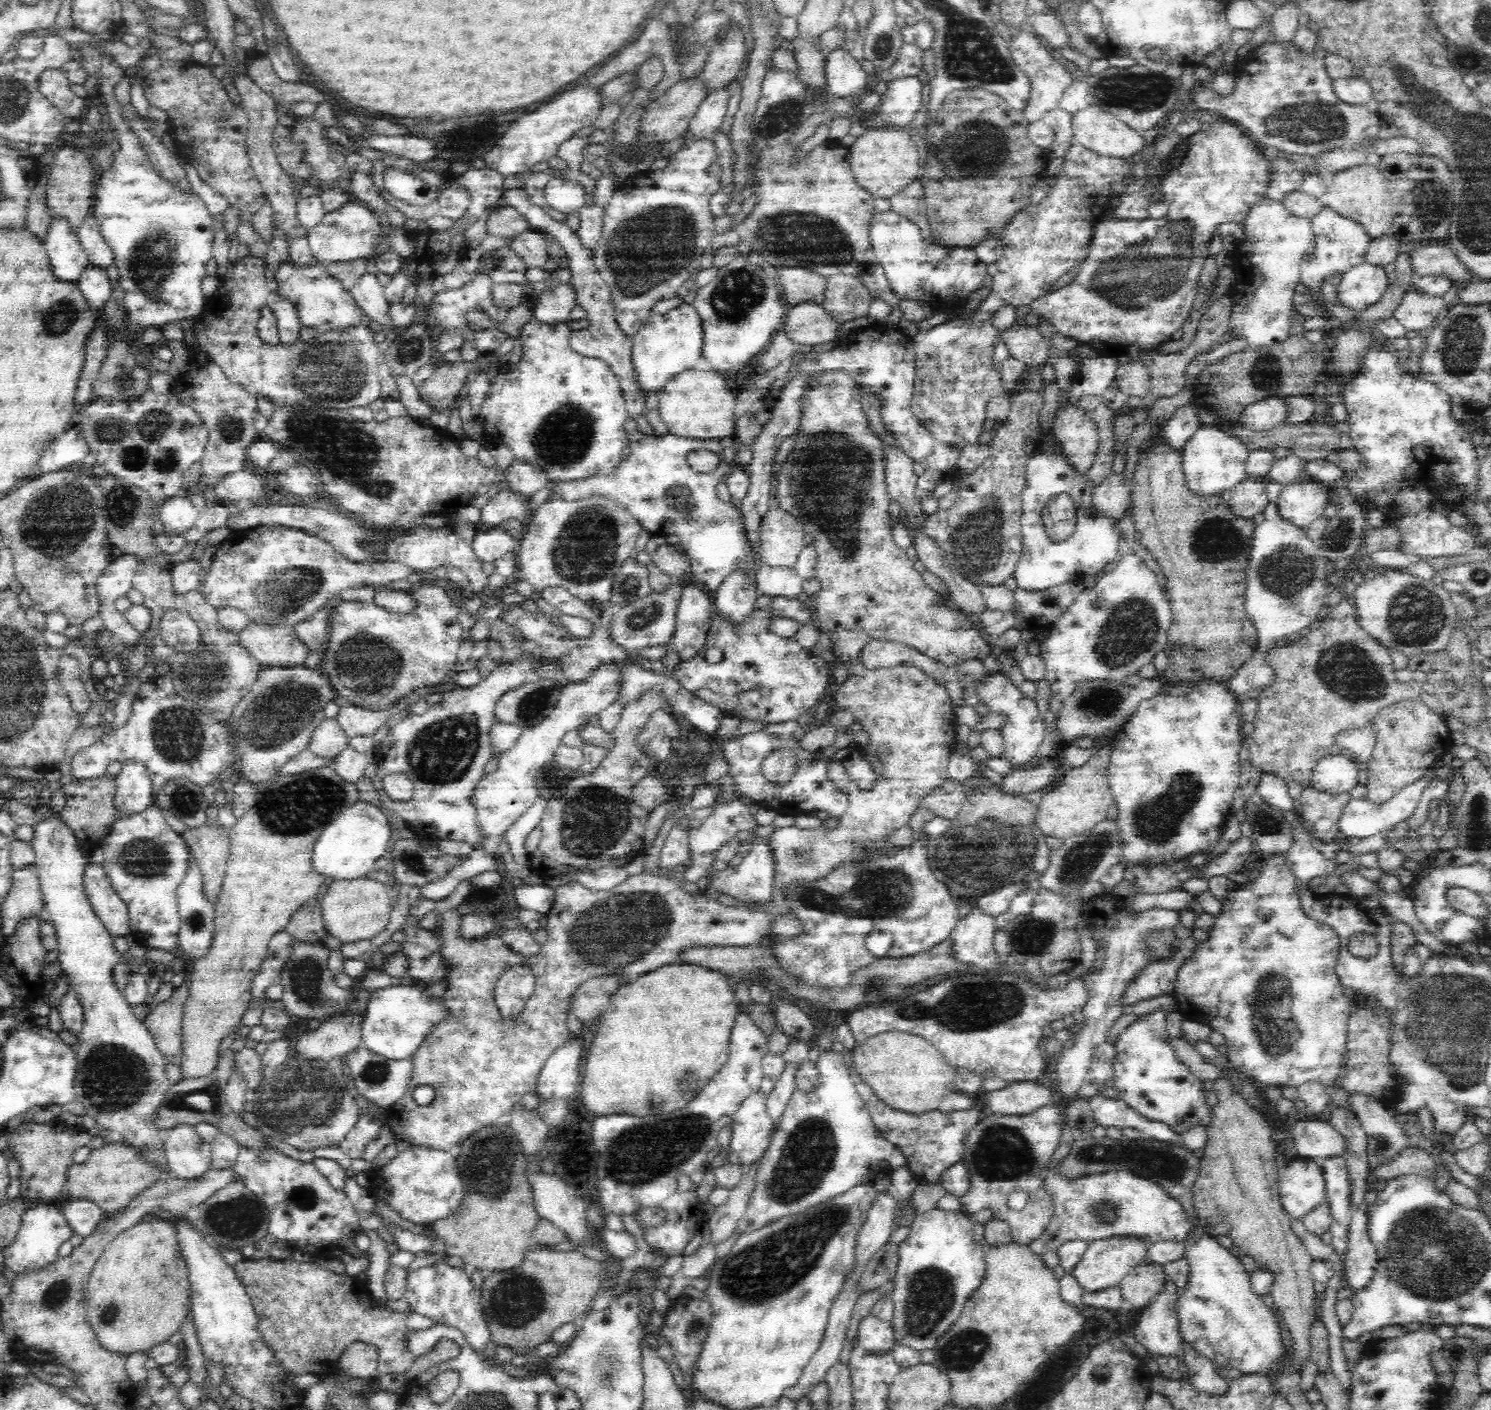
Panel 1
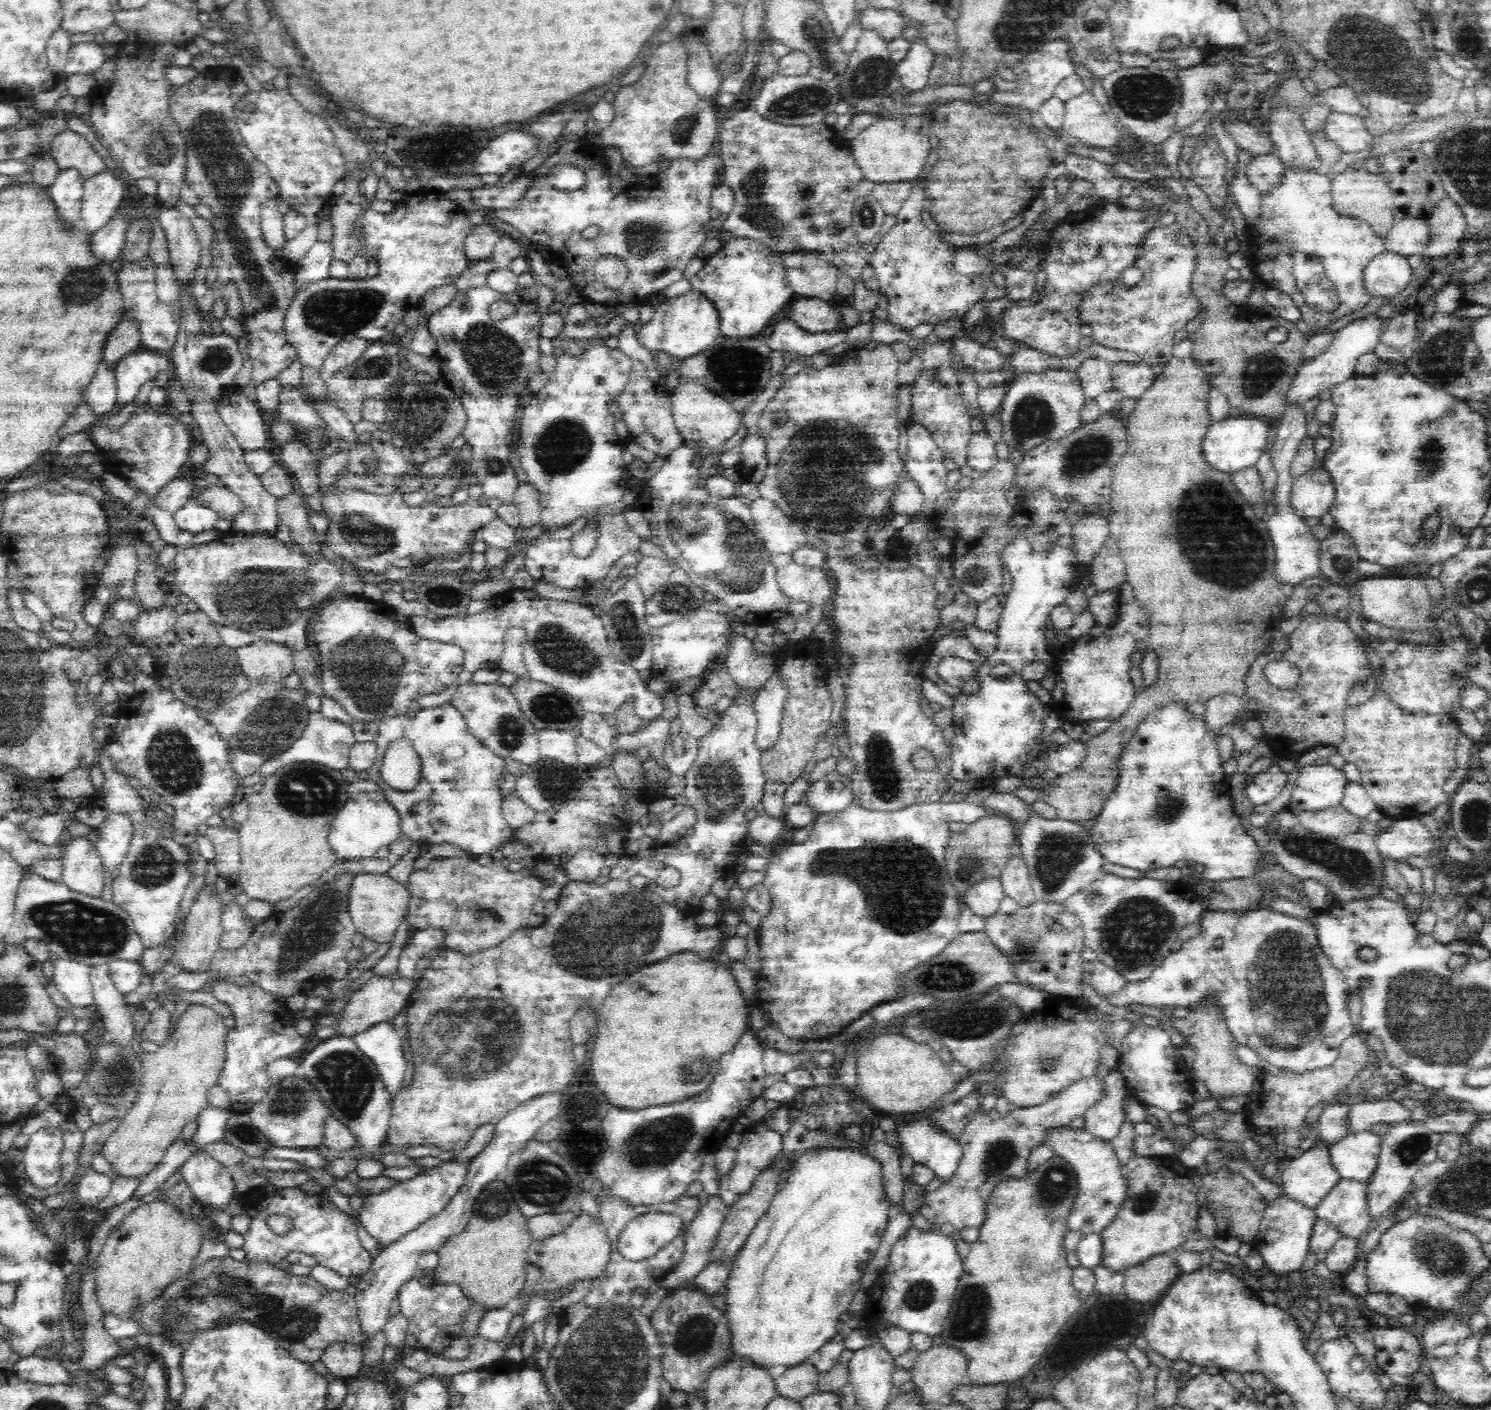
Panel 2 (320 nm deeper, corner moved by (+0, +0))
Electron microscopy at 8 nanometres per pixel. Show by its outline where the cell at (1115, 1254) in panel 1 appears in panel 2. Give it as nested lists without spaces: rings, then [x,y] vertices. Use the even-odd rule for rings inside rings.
[[[1140,1156],[1131,1158],[1124,1168],[1129,1185],[1126,1200],[1118,1216],[1100,1233],[1102,1258],[1099,1265],[1111,1272],[1123,1272],[1157,1255],[1168,1254],[1198,1235],[1197,1218],[1201,1206],[1198,1203],[1199,1188],[1190,1181],[1191,1168],[1183,1166],[1174,1157]]]

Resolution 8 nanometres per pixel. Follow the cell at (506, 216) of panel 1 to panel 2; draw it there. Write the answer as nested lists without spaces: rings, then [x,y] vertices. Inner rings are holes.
[[[484,224],[475,227],[466,240],[464,240],[464,253],[468,257],[468,264],[472,264],[477,260],[491,258],[494,252],[496,242],[505,236],[502,234],[498,226],[491,226],[491,224]]]

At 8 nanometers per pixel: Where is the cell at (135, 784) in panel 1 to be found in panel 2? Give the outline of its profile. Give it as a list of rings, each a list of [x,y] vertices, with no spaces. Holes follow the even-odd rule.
[[[105,811],[106,818],[97,828],[98,840],[95,842],[104,872],[118,871],[119,864],[128,852],[132,840],[132,819],[122,812]]]

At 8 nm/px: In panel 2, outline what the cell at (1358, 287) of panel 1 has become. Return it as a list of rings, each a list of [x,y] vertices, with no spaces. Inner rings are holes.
[[[1389,250],[1376,255],[1363,270],[1362,285],[1371,297],[1394,297],[1413,280],[1412,269],[1405,259]]]

